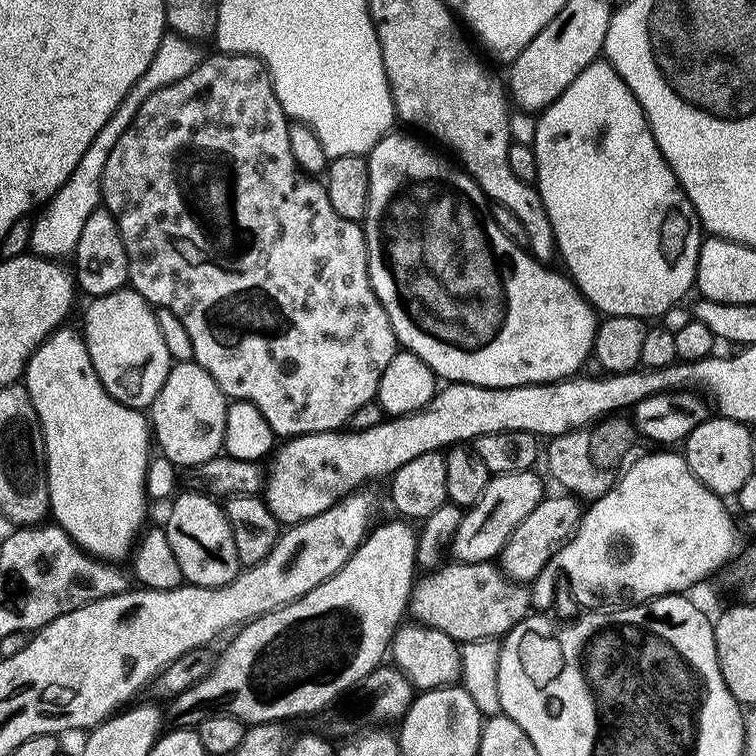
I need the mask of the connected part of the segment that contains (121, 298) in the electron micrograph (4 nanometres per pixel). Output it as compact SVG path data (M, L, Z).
M130 286L93 296L87 303L82 335L102 386L118 402L131 408L147 409L154 402L158 390L162 390L174 363L152 305Z

